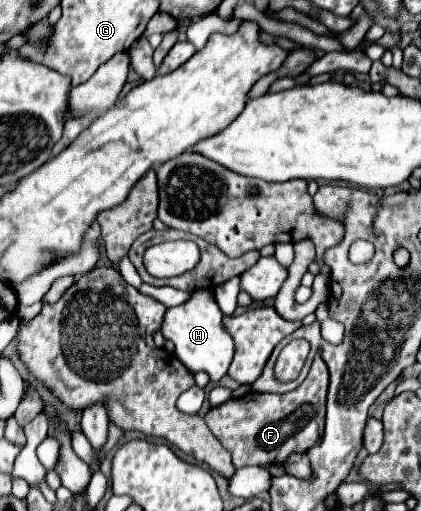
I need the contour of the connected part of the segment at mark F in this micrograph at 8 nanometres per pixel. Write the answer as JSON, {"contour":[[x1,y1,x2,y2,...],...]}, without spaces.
{"contour":[[317,354,305,382,287,394,247,392,247,396,233,398,205,414,209,430,231,452,235,468,283,464,295,452,307,452,319,444,325,426,325,402,329,388,329,372,323,358]]}

